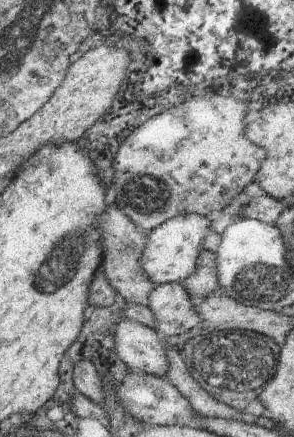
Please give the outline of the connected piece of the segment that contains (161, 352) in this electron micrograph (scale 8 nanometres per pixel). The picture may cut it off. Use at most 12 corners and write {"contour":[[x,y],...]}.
{"contour":[[122,318],[112,325],[128,367],[167,376],[167,345],[154,327]]}

